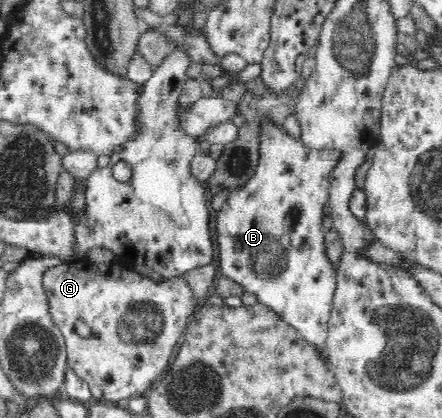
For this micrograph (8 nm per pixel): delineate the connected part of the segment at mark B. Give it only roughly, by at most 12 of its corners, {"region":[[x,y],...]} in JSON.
{"region":[[260,128],[258,169],[212,216],[217,275],[326,367],[323,230],[340,150]]}

